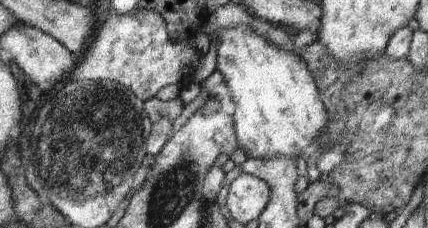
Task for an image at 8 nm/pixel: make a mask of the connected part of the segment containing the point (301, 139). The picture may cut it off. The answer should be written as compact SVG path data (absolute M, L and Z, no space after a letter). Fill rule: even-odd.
M244 24L221 28L216 34L215 70L221 73L230 91L230 99L234 104L232 118L240 151L246 158L266 159L273 155L305 157L314 146L312 138L319 131L326 132L328 119L303 59L296 53L287 52L262 39L251 27Z

